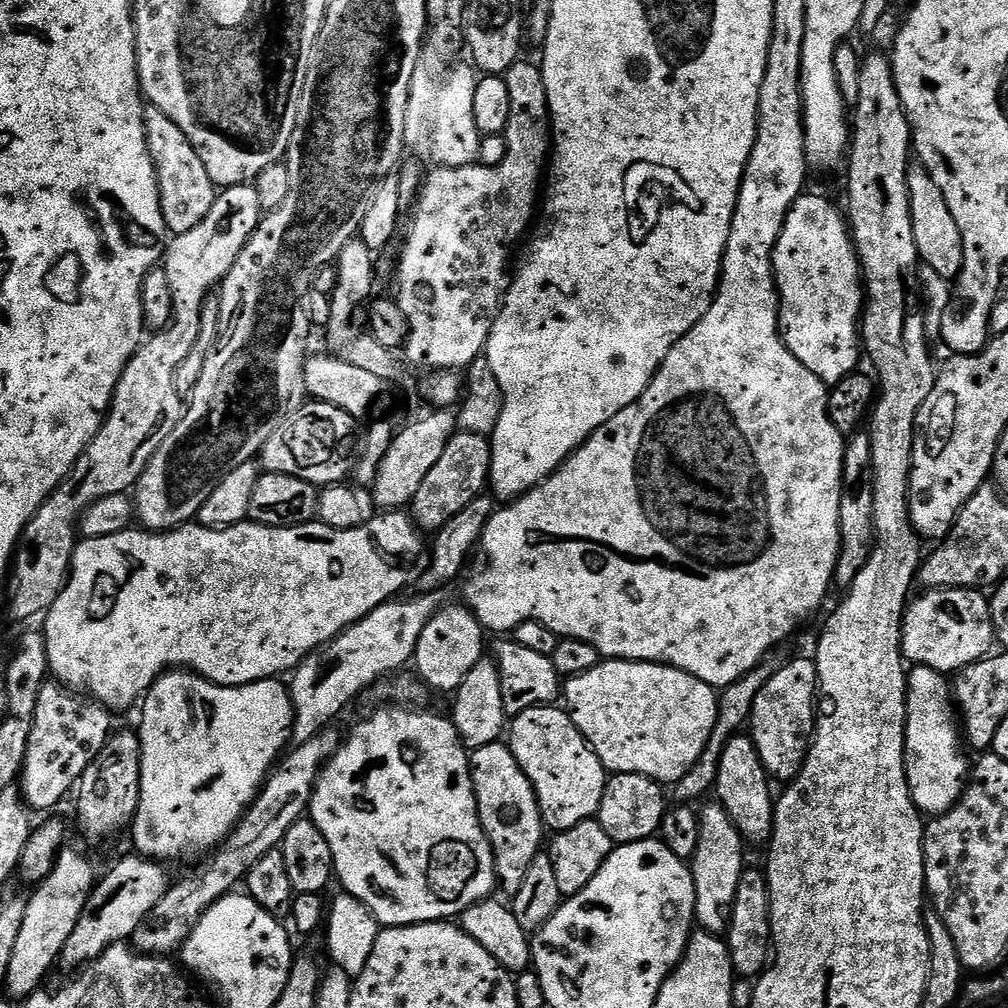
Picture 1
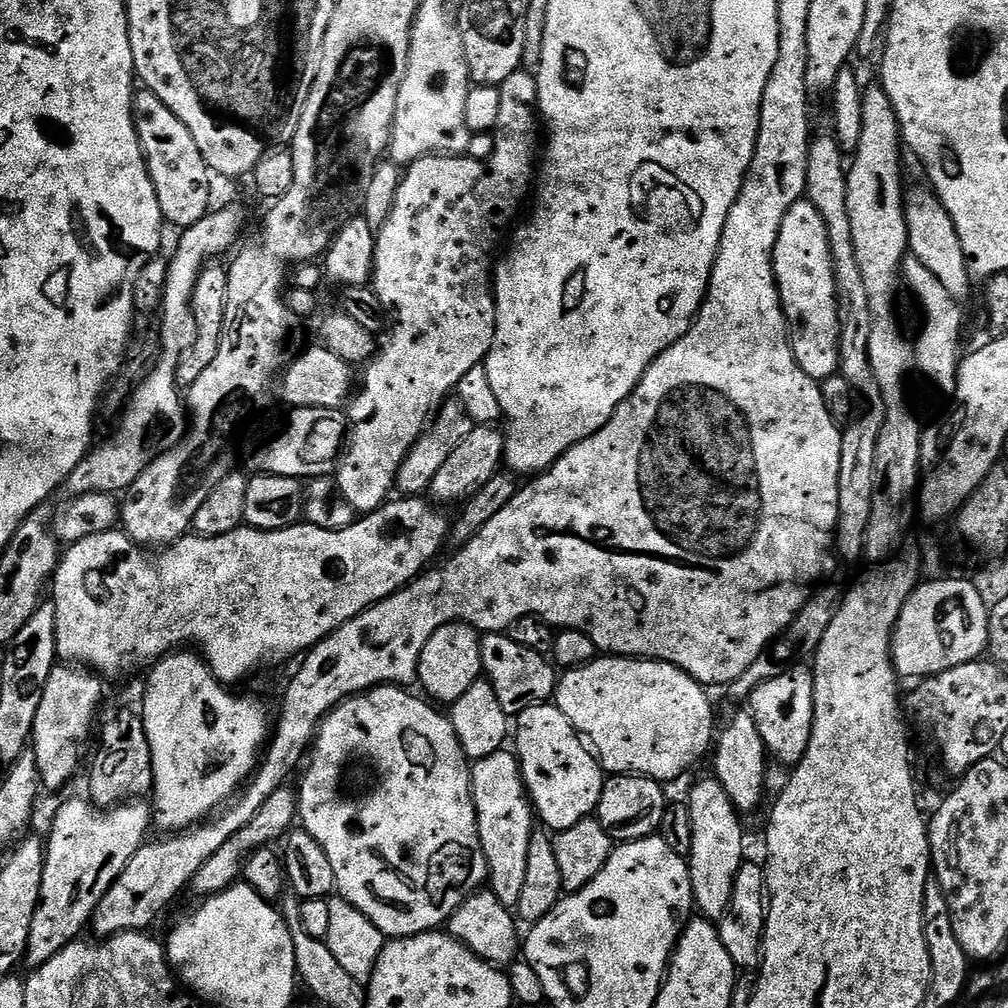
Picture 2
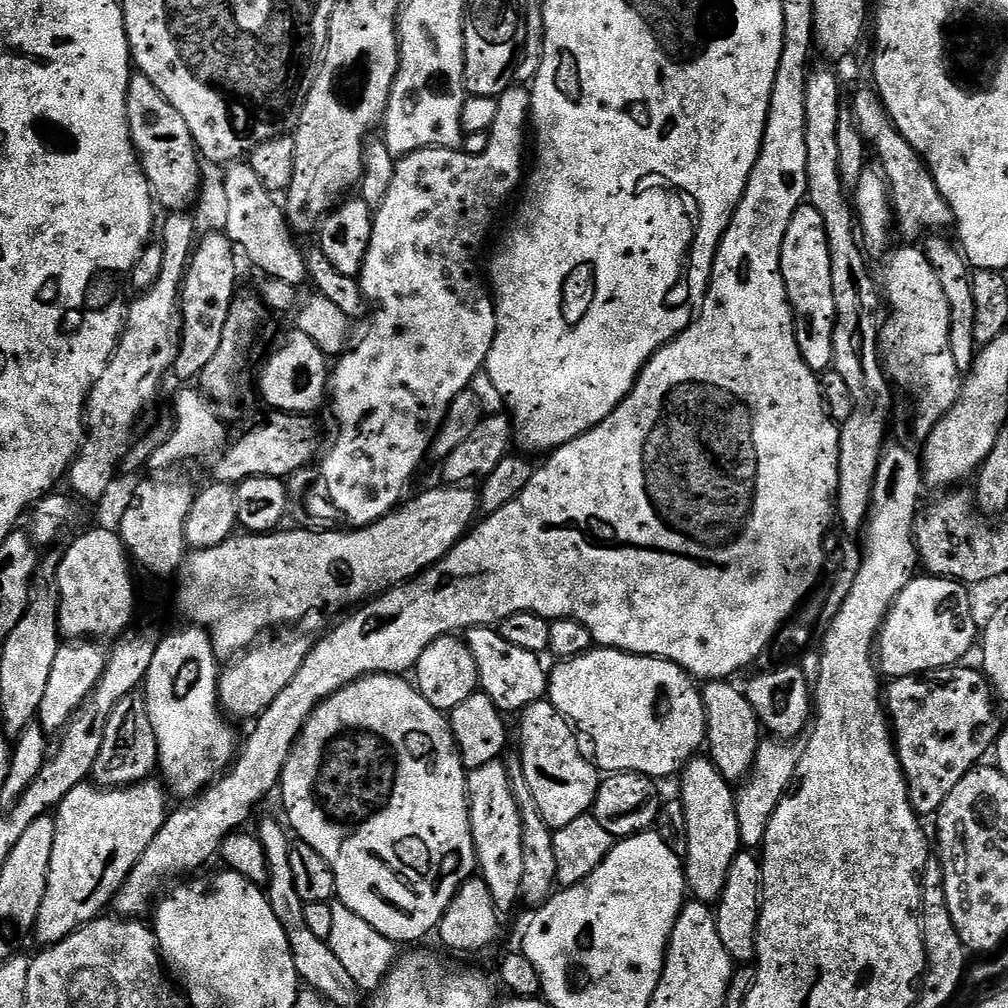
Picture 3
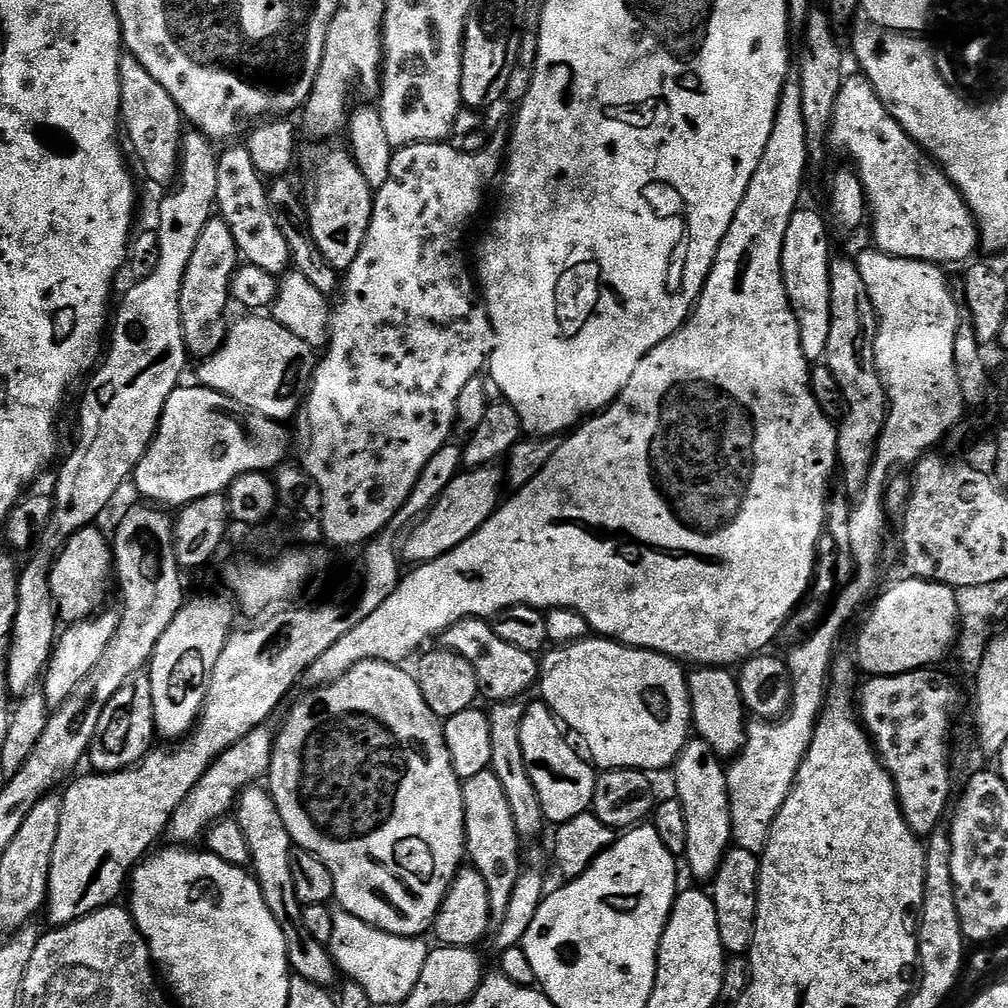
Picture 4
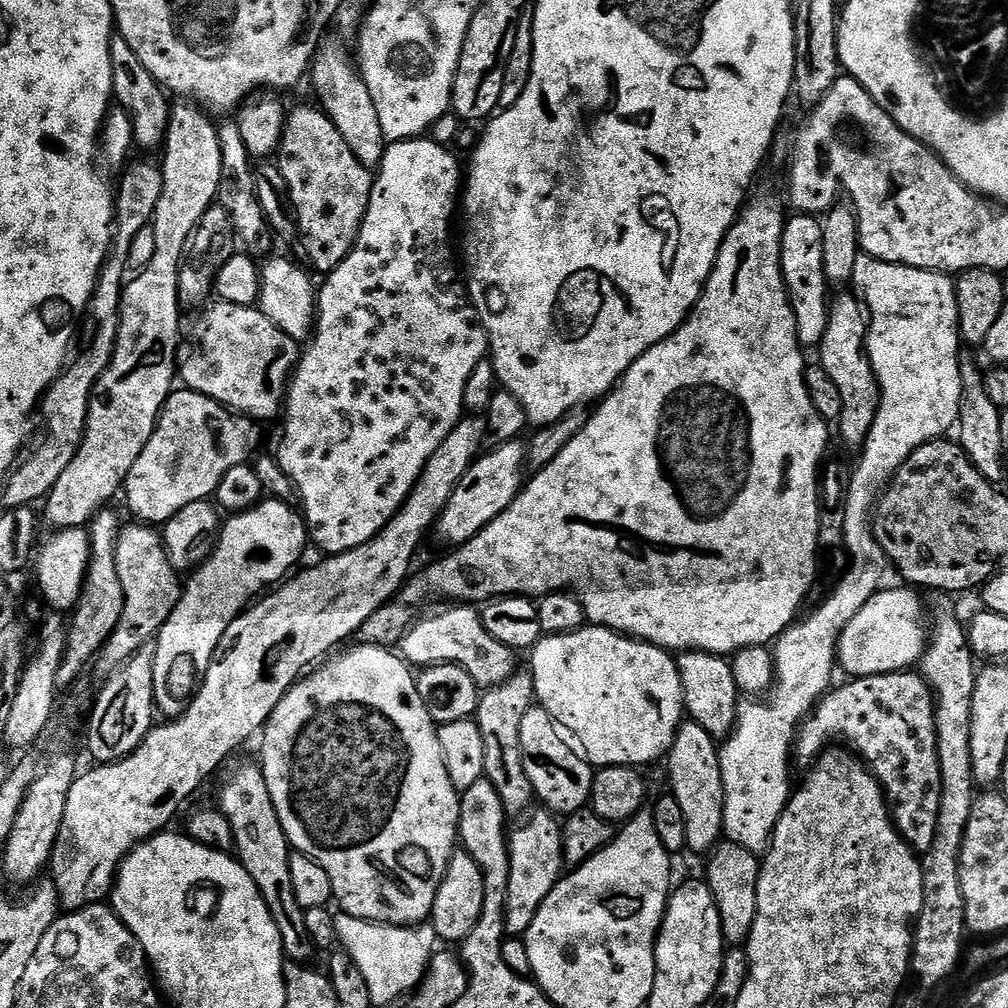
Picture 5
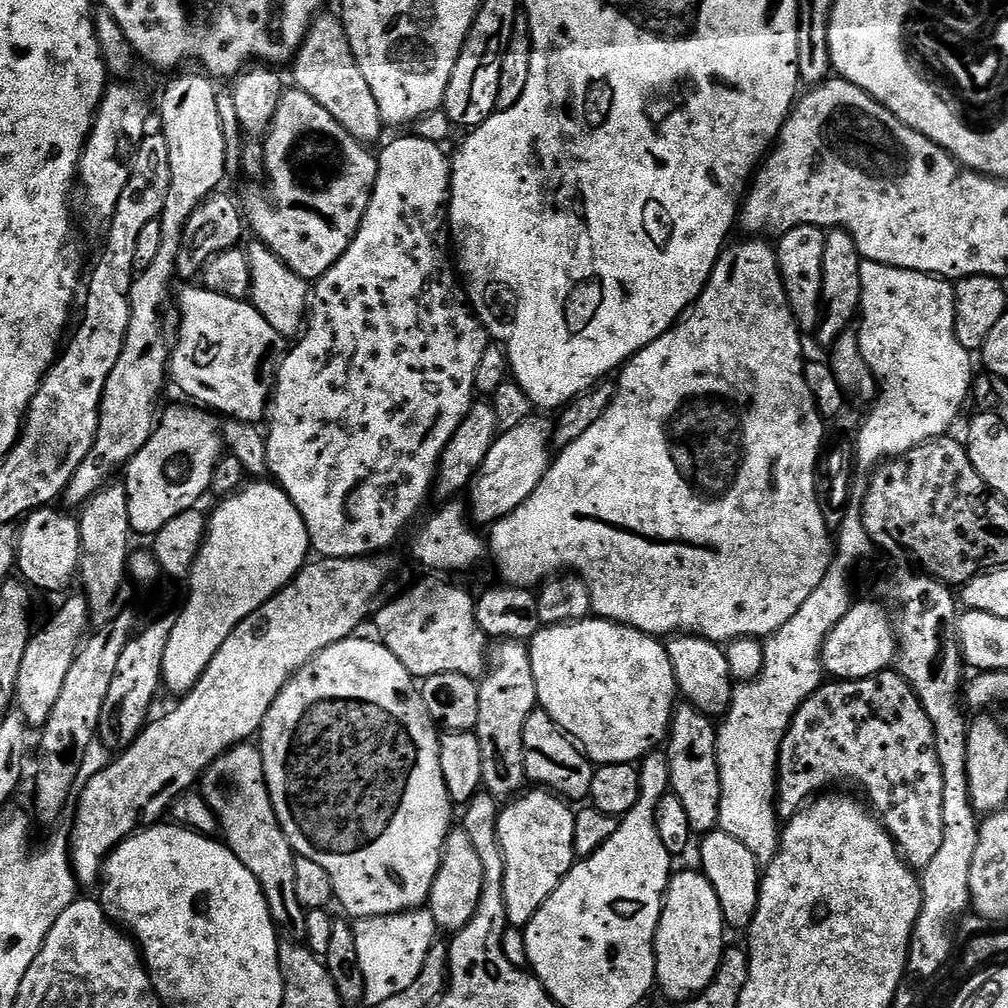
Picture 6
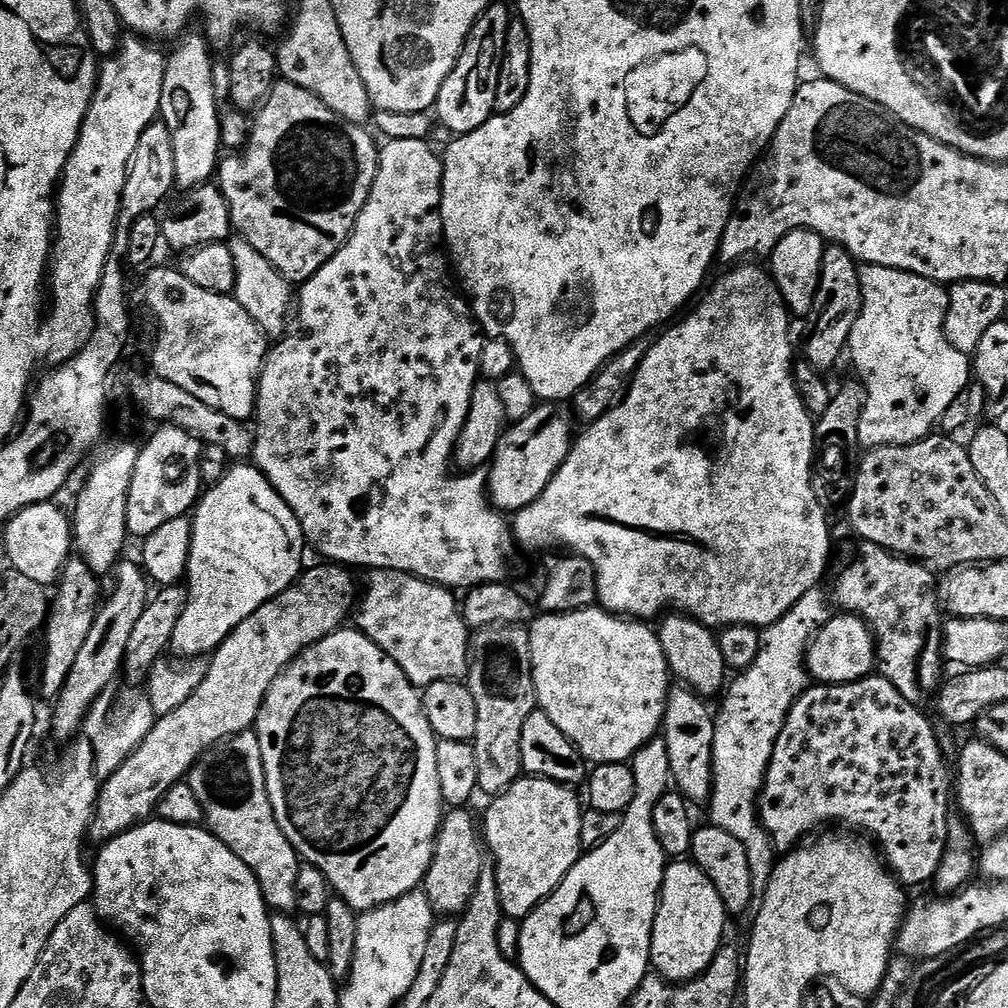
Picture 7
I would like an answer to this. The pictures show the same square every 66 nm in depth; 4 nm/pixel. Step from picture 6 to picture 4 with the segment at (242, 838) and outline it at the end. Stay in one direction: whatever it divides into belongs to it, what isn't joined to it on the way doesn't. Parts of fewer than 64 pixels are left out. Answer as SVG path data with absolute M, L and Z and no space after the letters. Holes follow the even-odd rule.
M251 786L244 789L234 805L234 818L242 834L246 834L246 846L250 846L252 859L250 868L260 883L262 898L266 898L266 906L270 906L270 914L274 914L274 922L282 926L289 969L295 975L306 978L306 982L314 982L318 986L331 989L337 983L336 962L332 959L331 951L325 945L319 944L306 931L306 925L302 922L304 905L298 902L294 877L290 875L290 854L294 845L286 830L286 822L282 822L282 814L278 814L278 806L272 800L272 794L267 787Z

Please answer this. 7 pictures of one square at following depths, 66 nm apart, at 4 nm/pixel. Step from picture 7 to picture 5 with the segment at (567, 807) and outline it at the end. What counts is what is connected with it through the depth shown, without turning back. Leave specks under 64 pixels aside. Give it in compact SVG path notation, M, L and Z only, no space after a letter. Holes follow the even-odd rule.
M547 810L539 811L533 811L523 821L525 824L521 828L513 827L508 838L510 886L506 890L506 926L504 930L512 938L523 937L524 933L530 930L530 922L534 922L534 914L538 914L542 902L546 902L550 890L554 890L554 886L561 880L566 868L564 829L561 821Z

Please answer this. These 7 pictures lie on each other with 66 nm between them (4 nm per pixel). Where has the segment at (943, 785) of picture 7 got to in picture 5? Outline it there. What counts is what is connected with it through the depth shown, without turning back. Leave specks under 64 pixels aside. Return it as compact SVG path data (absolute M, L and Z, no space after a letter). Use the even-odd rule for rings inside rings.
M912 670L877 676L857 676L847 682L849 684L844 684L841 688L833 687L825 692L812 713L804 719L796 733L795 767L811 769L821 756L833 746L839 745L836 743L841 740L844 743L841 745L847 746L868 765L868 771L884 789L884 798L888 801L892 822L900 831L903 840L917 853L928 852L930 846L934 846L934 834L938 830L938 806L942 802L942 774L938 766L936 745L936 701L932 690L923 676Z

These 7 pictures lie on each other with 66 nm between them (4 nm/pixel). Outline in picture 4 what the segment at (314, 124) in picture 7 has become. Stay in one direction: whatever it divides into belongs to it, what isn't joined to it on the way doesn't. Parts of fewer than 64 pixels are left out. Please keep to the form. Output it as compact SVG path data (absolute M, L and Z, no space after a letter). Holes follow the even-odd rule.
M320 148L312 160L312 185L308 188L308 196L306 195L306 228L326 262L334 269L347 270L354 258L358 258L358 250L362 250L362 242L368 233L374 190L368 185L366 178L362 178L362 170L358 170L358 166L352 161L351 151L341 148Z

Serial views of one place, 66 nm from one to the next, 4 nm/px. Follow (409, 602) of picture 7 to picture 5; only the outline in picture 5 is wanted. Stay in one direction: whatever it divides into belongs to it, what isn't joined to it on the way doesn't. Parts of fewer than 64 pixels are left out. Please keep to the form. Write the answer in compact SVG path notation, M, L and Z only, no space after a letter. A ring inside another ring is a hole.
M457 603L445 608L448 608L445 612L436 612L421 620L419 617L404 633L404 639L400 641L398 648L409 665L423 670L436 664L457 664L462 670L466 670L466 674L470 674L470 678L474 678L476 687L481 690L497 688L516 675L517 653L498 642L486 630L481 613L473 605Z

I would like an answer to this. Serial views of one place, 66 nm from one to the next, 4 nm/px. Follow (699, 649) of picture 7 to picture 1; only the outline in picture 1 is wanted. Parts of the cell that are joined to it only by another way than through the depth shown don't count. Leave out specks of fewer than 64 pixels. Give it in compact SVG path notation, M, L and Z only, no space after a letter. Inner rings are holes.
M735 735L722 754L714 796L719 803L723 804L726 814L732 819L734 826L749 845L767 845L772 839L774 792L772 796L771 786L773 787L770 777L762 766L760 755L751 735Z

